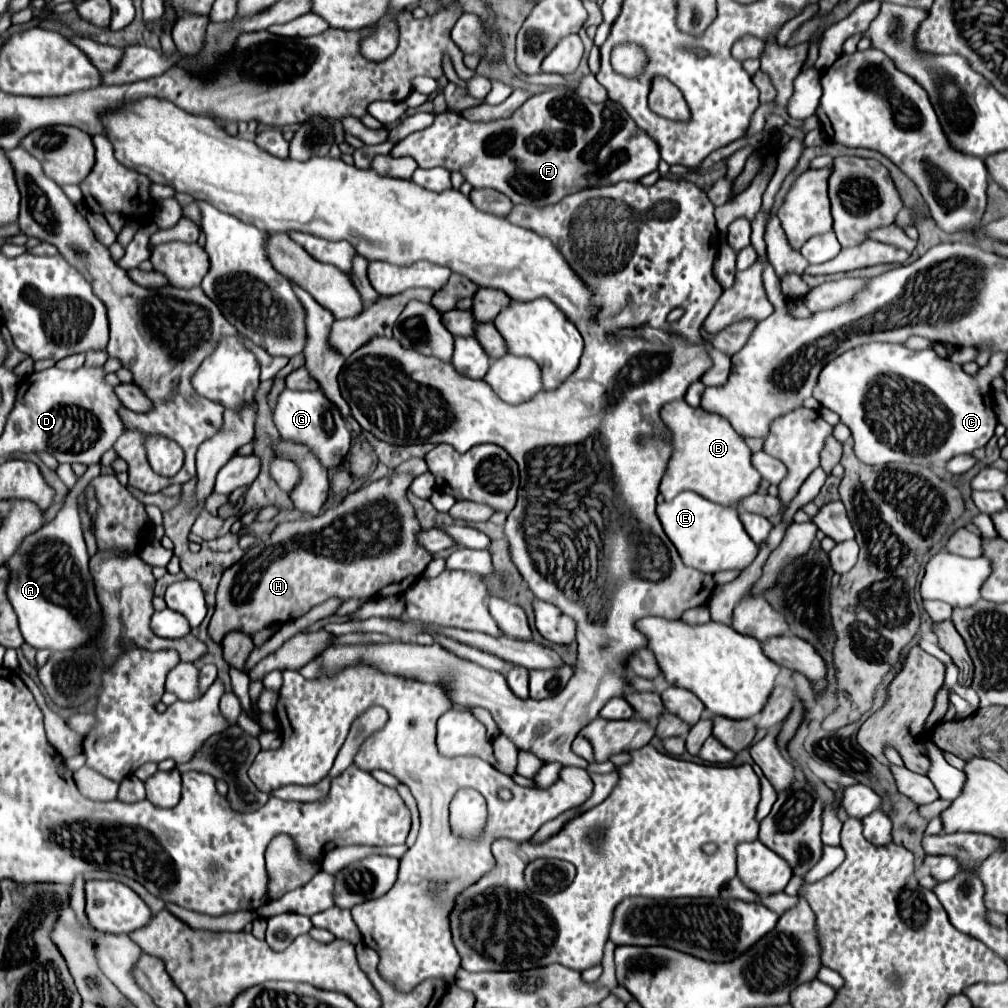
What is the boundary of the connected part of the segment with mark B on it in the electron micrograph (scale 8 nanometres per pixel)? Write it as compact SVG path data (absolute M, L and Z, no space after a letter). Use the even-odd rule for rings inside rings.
M679 400L669 402L661 408L661 422L671 432L673 446L663 480L659 484L659 492L667 502L673 500L679 492L691 490L711 502L737 506L741 498L753 494L759 488L761 474L753 468L749 460L751 450L725 418L717 414L707 414L701 408L693 410L685 404L685 400Z

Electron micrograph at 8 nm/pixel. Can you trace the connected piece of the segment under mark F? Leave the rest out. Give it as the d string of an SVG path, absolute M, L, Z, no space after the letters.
M571 88L545 90L541 94L535 94L511 118L493 120L487 124L469 122L455 112L437 114L435 122L429 128L413 132L397 142L391 150L391 156L411 156L421 168L441 166L449 172L461 172L473 188L493 188L505 194L513 204L529 206L557 204L567 194L593 186L605 186L609 182L637 182L645 174L655 172L661 160L657 144L653 144L653 140L649 140L645 132L635 128L633 120L625 116L625 110L619 104L613 104L611 100L607 100L605 104L593 104L591 100L581 100L581 96L577 96Z

